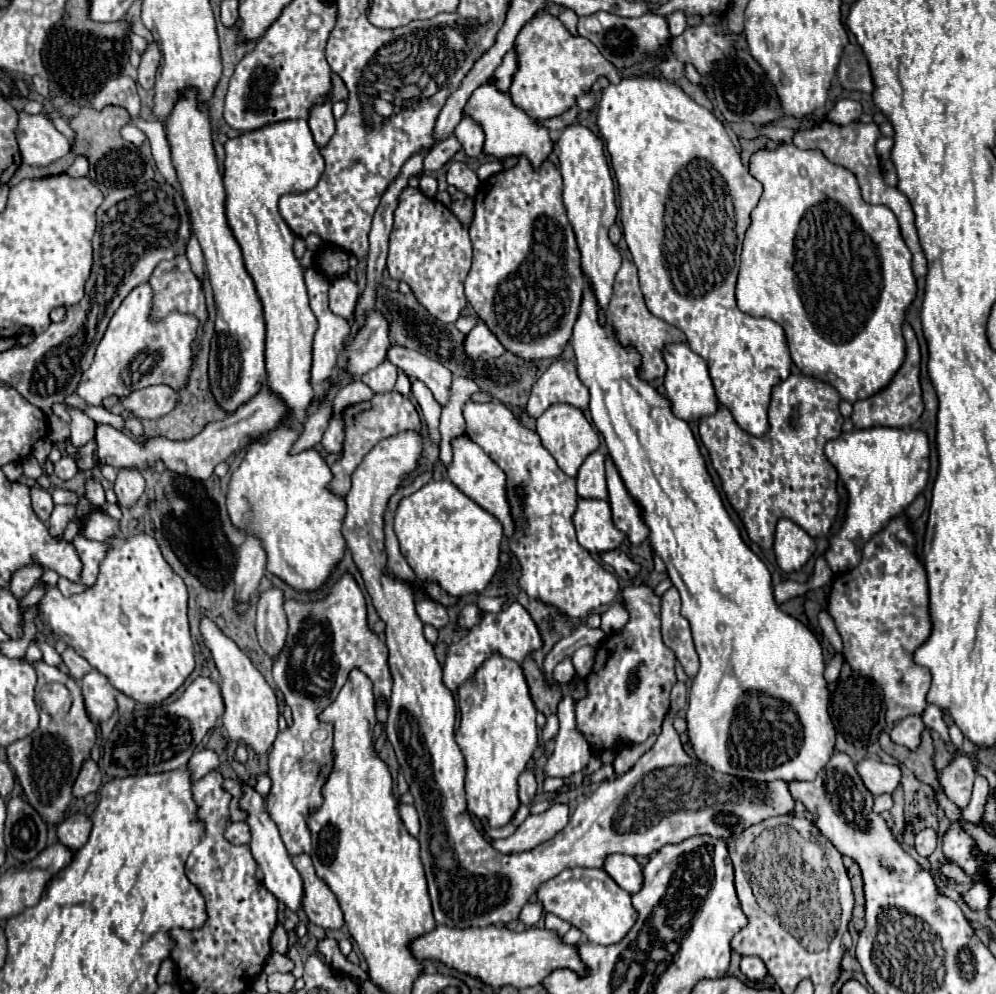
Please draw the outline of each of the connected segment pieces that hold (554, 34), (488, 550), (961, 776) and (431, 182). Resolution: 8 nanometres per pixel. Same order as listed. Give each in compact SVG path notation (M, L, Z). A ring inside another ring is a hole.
M548 11L538 13L532 21L524 23L516 43L516 53L520 53L520 69L512 77L510 95L516 107L524 109L532 119L544 121L562 115L576 105L576 99L590 91L598 77L608 77L610 83L622 81L620 71L596 49L592 41L580 35L572 35L558 17Z
M430 481L410 497L404 497L394 517L394 531L400 541L400 551L416 579L422 583L438 583L450 597L482 593L498 569L498 553L504 537L500 521L466 497L450 481Z
M956 753L952 761L942 769L942 775L940 775L942 789L948 795L948 799L954 801L960 809L966 809L970 801L974 777L976 773L974 773L972 761L962 753Z
M422 175L420 177L420 191L426 197L434 197L436 195L436 179L432 175Z

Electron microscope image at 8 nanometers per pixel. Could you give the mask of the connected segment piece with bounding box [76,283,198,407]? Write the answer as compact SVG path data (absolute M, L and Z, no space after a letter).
M148 283L138 285L128 293L118 311L114 313L100 345L96 347L94 361L76 387L76 393L94 407L102 405L104 397L126 397L136 389L168 381L170 387L180 389L188 383L192 369L192 341L198 331L198 319L192 315L170 313L166 319L148 321L152 307L152 289Z

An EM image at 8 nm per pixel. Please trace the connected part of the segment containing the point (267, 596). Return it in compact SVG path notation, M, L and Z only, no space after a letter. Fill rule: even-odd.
M270 589L260 595L258 601L258 617L256 617L256 633L258 643L264 649L266 655L276 659L280 655L280 649L284 649L288 623L282 609L284 597L282 591Z

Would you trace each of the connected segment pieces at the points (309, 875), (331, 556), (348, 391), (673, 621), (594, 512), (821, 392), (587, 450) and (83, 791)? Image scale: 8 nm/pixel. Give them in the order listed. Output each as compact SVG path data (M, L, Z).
M310 855L292 857L292 865L296 865L300 877L304 877L304 913L310 923L320 925L322 929L340 929L344 925L344 917L338 899L316 875Z
M306 119L296 121L278 121L276 125L266 125L264 129L254 129L252 133L242 133L224 143L226 159L224 159L224 187L226 187L226 219L232 229L244 257L244 267L256 285L256 293L262 301L264 321L266 321L266 387L284 401L286 417L284 421L250 441L246 455L238 469L232 473L226 491L226 509L234 523L234 527L244 529L246 535L260 535L260 541L266 551L266 569L280 577L296 591L318 591L322 589L336 565L344 559L346 541L340 533L342 521L346 515L344 497L330 491L332 471L326 459L318 449L306 449L304 453L292 453L292 445L296 437L300 437L306 409L314 401L316 393L310 383L310 367L312 367L312 339L316 333L316 317L310 309L308 291L304 285L306 267L294 255L294 233L286 225L286 221L278 213L278 199L292 191L308 191L312 189L324 171L324 159L312 139Z
M362 381L348 383L346 387L342 387L342 391L334 399L334 413L342 413L342 409L362 403L362 401L370 401L372 397L374 397L374 391Z
M674 587L662 595L662 639L692 679L698 673L698 655L692 645L690 625L680 615L680 595Z
M578 499L576 513L572 515L578 543L592 555L618 549L624 541L624 533L612 523L612 511L608 501L602 499Z
M790 375L786 381L772 389L772 401L768 411L770 429L762 437L754 437L740 429L728 407L720 405L718 411L700 421L700 439L710 453L710 461L722 479L726 497L738 517L742 519L748 537L762 549L772 549L774 529L778 519L786 517L806 529L812 537L828 537L830 527L838 515L840 495L836 491L838 473L836 467L824 455L824 445L842 433L842 415L838 411L840 395L828 383L816 381L806 375Z
M556 403L552 405L546 413L542 413L538 419L536 419L536 433L540 435L542 439L542 445L550 451L550 455L556 459L558 467L570 475L570 477L576 477L580 465L584 463L584 459L598 449L600 445L600 439L598 439L598 433L592 429L592 425L586 421L584 413L572 405L566 405L566 403Z
M88 759L82 765L82 771L74 783L74 797L86 797L92 791L98 791L102 785L102 771L96 761Z

